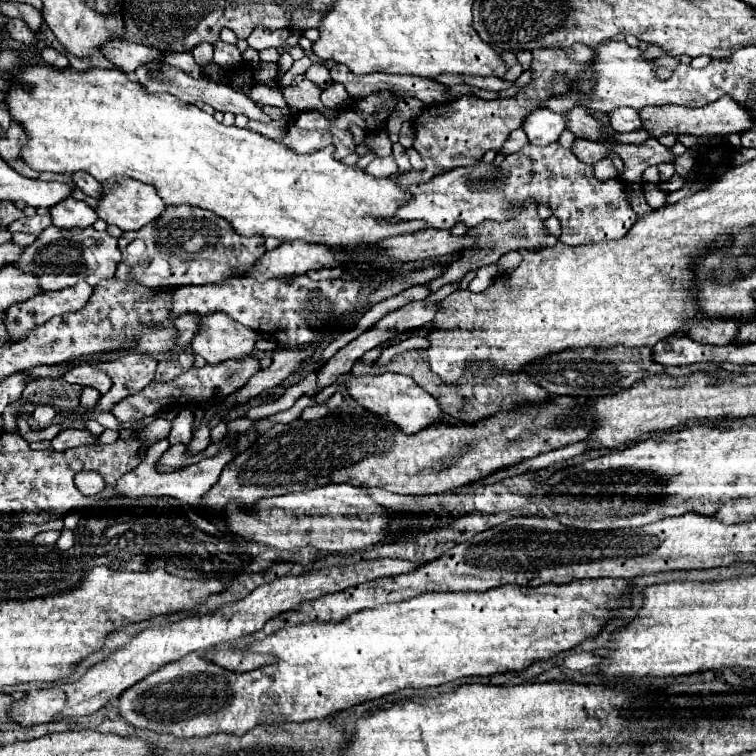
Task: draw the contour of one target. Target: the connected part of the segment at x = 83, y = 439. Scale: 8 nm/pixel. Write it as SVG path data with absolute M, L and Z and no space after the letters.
M66 429L60 431L54 439L52 439L52 449L54 451L64 451L70 447L78 447L78 445L90 445L94 439L90 435L90 431L80 431L80 429Z

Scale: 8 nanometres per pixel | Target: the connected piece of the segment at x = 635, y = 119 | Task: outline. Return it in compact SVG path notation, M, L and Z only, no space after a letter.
M616 109L610 113L610 127L614 131L638 131L642 129L642 117L634 109Z

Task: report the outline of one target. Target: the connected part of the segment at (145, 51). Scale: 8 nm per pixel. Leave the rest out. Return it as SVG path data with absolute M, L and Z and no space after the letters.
M114 39L108 41L102 47L102 55L106 59L110 59L118 69L132 73L142 65L148 65L150 61L156 61L162 57L162 53L154 47L146 47L146 45L138 45L138 43L128 43L124 39Z

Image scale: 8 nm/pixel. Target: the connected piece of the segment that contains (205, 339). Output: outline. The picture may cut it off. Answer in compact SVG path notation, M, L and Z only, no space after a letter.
M212 313L202 317L200 333L192 339L192 351L210 365L236 357L262 359L264 353L256 349L256 341L258 333L254 329L238 325L226 313Z

